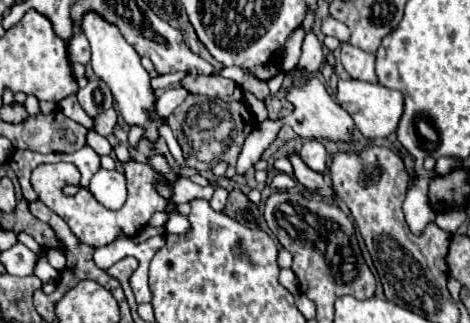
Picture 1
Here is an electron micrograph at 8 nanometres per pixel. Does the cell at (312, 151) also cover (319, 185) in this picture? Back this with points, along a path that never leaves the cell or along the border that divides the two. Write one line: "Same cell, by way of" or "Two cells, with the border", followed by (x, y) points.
Two cells, with the border (298, 152), (301, 160), (311, 170), (326, 174)

